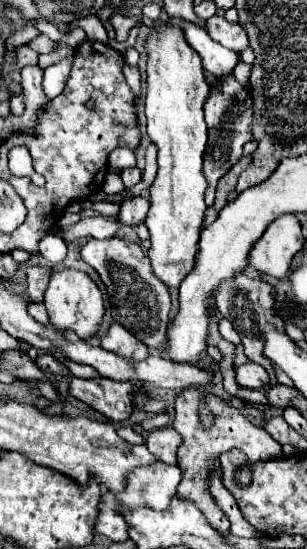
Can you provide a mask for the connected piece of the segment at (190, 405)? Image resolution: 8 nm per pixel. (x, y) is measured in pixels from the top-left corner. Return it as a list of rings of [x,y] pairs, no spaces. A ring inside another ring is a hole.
[[[200,389],[180,391],[176,397],[174,409],[176,409],[174,429],[182,435],[182,447],[178,449],[178,467],[182,469],[182,481],[178,485],[178,497],[194,501],[194,505],[198,505],[198,509],[202,509],[202,515],[206,517],[206,521],[210,521],[210,525],[214,525],[214,529],[228,531],[228,527],[230,527],[228,519],[224,517],[224,513],[220,511],[220,507],[214,503],[212,495],[206,489],[208,487],[206,477],[212,469],[218,467],[218,455],[236,447],[236,449],[244,451],[248,455],[248,459],[254,463],[254,461],[266,461],[266,459],[282,457],[282,447],[264,429],[254,427],[250,421],[246,421],[238,409],[230,407],[228,403],[224,403],[222,399],[218,399],[216,395],[212,395],[208,391],[200,391]],[[200,401],[208,403],[212,413],[216,415],[212,429],[204,429],[200,425],[200,419],[198,419]]]

